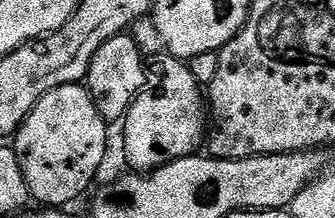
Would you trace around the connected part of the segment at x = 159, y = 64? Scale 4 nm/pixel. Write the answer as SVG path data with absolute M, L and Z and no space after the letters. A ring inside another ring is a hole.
M163 53L149 63L146 83L136 96L132 108L126 113L125 126L122 142L126 145L126 162L134 172L159 170L170 162L197 155L201 146L203 149L204 139L208 134L208 106L204 101L203 87L198 85L196 76L192 76L189 65L183 59Z

